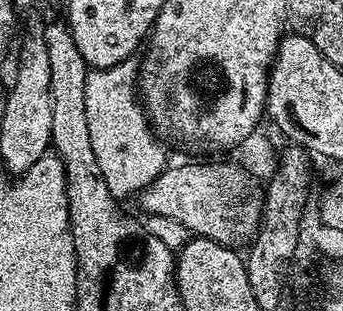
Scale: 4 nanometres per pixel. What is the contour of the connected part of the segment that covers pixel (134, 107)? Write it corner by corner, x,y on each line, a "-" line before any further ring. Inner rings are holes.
132,60
124,61
113,67
106,69
94,69
86,72
85,75
85,103
87,105
87,135
91,135
91,151
95,151
95,160
99,163
99,171
103,171
103,179
107,183
107,187
112,191
113,196
118,199
124,199
132,195
140,194
141,190
147,188
151,182
167,168
167,160
165,161
165,149
157,142
158,134
155,132
154,126
151,124
150,118
147,116
142,102
139,100
139,69

